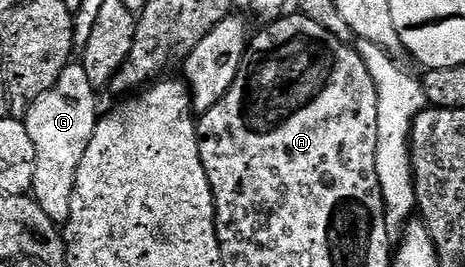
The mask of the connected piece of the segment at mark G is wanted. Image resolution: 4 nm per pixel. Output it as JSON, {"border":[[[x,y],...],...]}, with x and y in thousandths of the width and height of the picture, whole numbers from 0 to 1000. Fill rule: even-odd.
{"border":[[[151,240],[110,333],[60,386],[56,412],[62,416],[49,431],[58,509],[67,509],[67,539],[75,539],[75,659],[67,734],[84,779],[92,779],[92,794],[101,794],[101,809],[125,839],[138,839],[148,820],[161,659],[213,453],[209,352],[196,300],[187,300],[181,243]]]}

